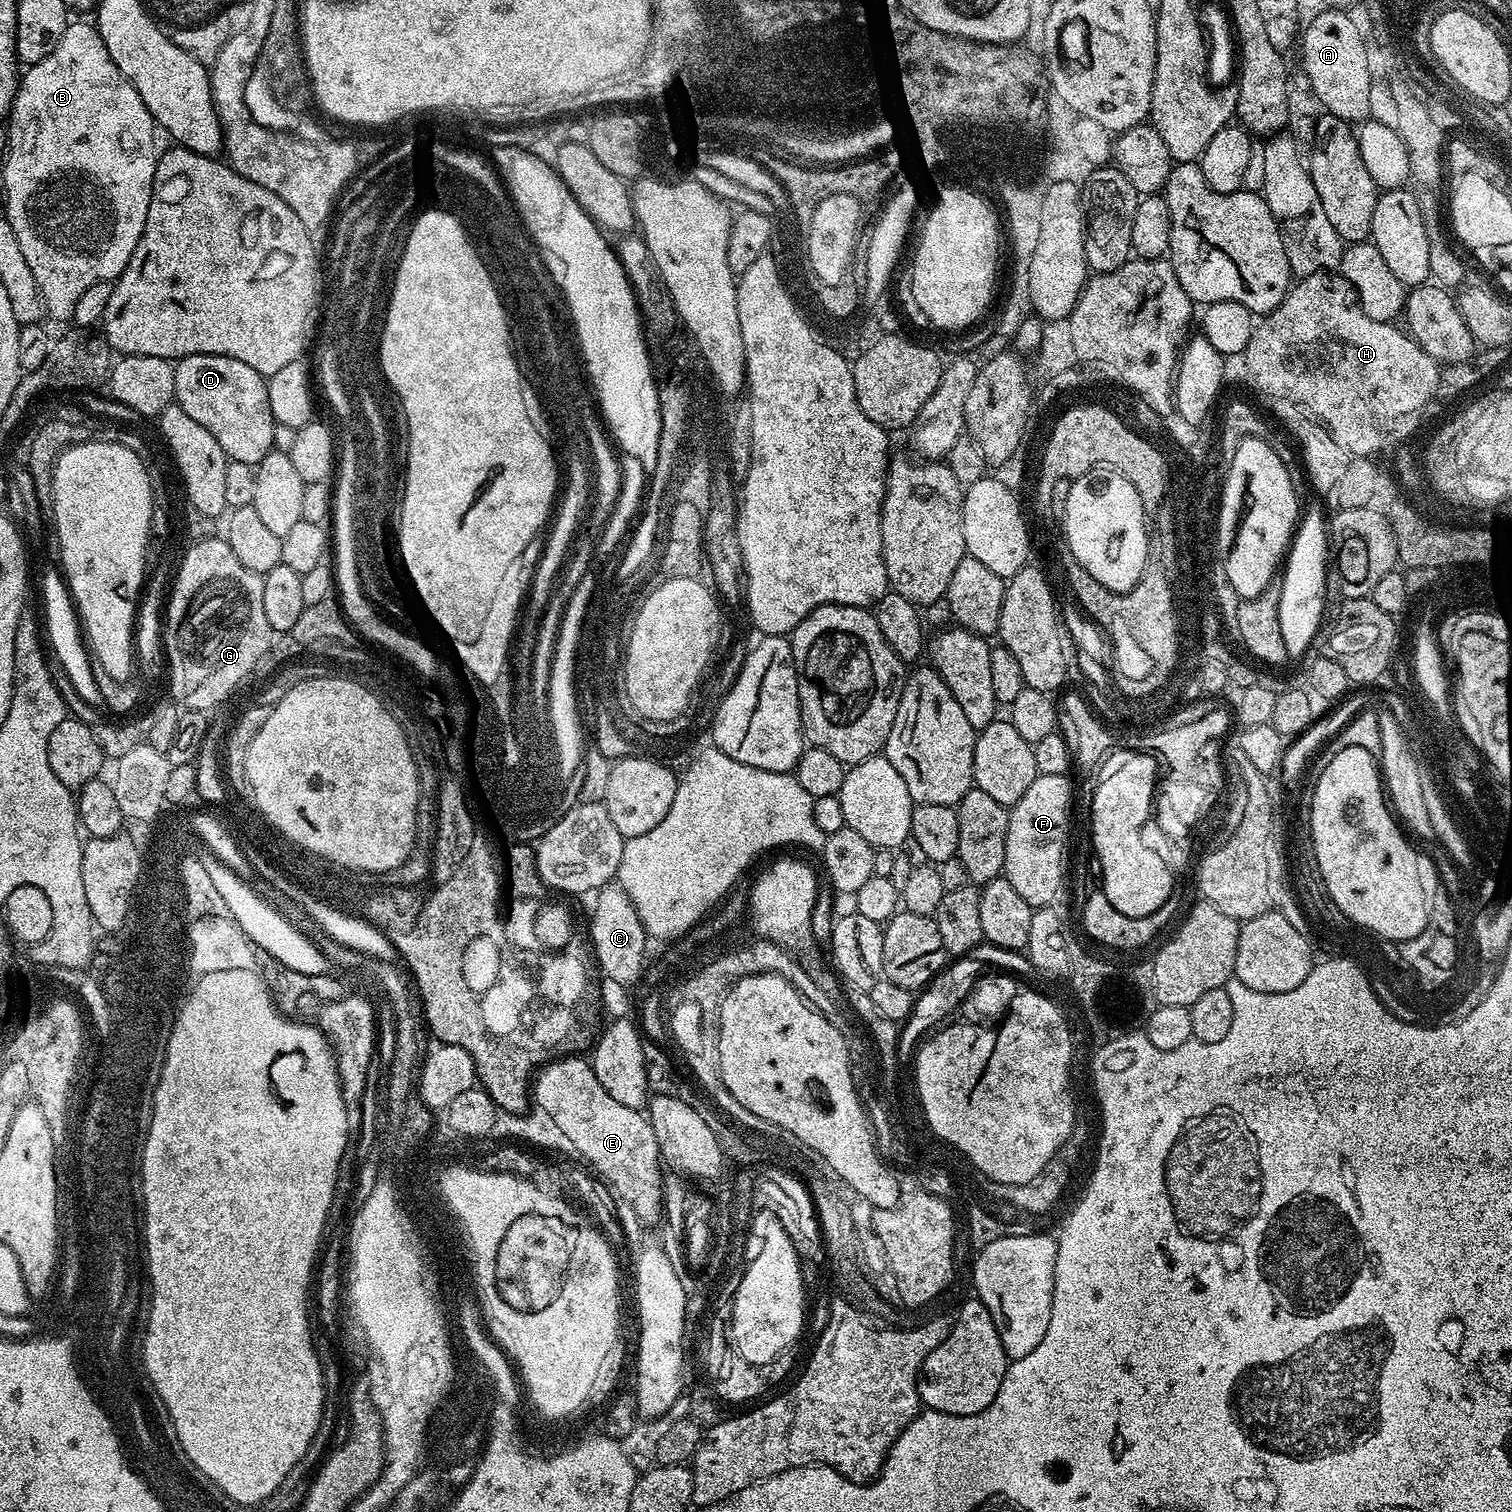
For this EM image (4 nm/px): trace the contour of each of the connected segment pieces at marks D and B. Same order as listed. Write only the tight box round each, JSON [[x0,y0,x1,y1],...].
[[175,356,278,465],[2,22,158,321]]

